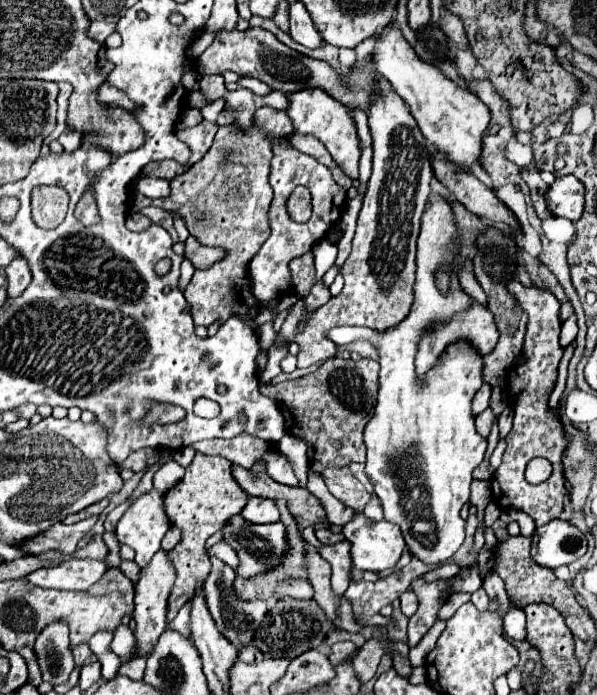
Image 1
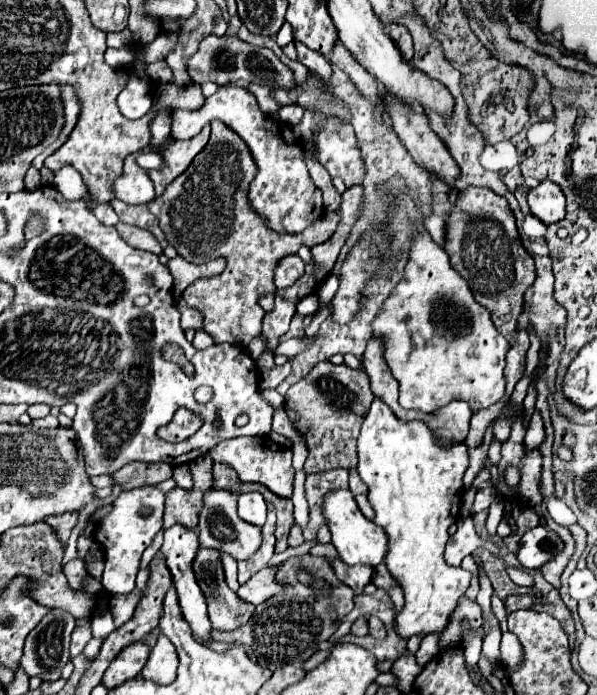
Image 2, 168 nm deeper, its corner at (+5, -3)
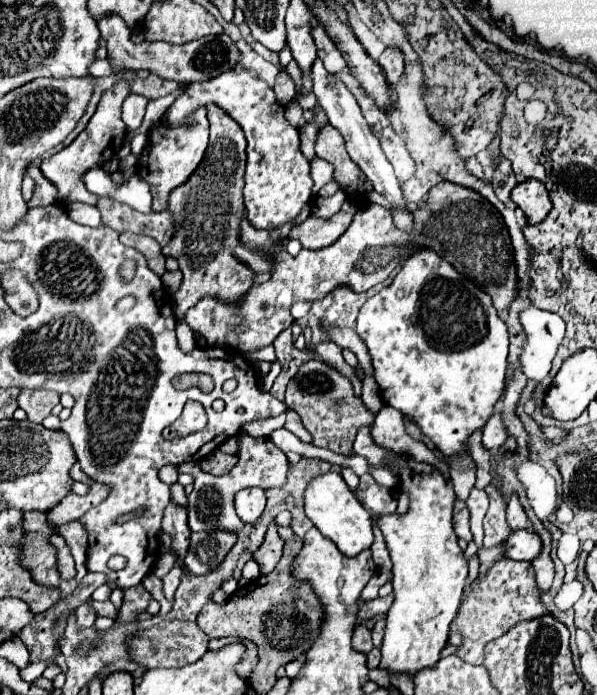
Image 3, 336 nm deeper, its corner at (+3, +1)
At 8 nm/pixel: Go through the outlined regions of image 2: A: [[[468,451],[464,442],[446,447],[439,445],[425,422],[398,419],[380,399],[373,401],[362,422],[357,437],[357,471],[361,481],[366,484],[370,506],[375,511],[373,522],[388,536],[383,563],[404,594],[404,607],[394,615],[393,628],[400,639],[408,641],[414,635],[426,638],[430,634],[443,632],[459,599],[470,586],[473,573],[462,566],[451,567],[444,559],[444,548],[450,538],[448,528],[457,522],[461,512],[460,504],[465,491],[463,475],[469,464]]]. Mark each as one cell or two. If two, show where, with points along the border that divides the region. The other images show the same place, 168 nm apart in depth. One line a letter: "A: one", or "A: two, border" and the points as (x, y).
A: one

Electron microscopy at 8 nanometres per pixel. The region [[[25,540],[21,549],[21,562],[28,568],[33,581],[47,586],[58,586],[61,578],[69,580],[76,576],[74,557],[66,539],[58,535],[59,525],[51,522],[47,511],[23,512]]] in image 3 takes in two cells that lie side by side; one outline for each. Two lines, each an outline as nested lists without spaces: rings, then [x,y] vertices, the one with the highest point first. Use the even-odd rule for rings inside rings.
[[[47,511],[23,512],[25,540],[21,562],[28,568],[33,581],[58,586],[61,575],[57,563],[57,547],[51,542],[59,525],[51,522]]]
[[[57,534],[52,536],[51,542],[57,547],[57,563],[61,578],[65,580],[74,578],[76,576],[75,561],[66,539]]]

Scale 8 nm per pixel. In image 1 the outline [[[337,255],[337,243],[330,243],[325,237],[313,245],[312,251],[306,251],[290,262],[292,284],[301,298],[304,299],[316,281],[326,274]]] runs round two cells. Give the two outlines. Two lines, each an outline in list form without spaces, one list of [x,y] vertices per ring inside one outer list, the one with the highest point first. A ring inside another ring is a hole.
[[[325,237],[319,243],[313,245],[312,251],[315,257],[315,281],[318,281],[335,262],[338,255],[338,247],[337,243],[330,243],[328,237]]]
[[[306,251],[300,258],[290,262],[292,284],[301,298],[305,298],[316,281],[315,257],[313,251]]]

